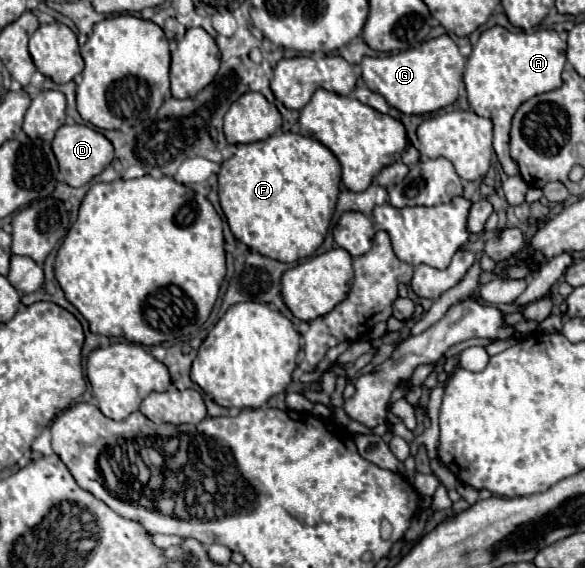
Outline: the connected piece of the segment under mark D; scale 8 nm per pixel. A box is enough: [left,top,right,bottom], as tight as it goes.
[53,125,113,187]

